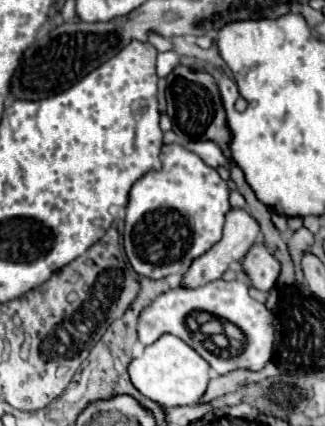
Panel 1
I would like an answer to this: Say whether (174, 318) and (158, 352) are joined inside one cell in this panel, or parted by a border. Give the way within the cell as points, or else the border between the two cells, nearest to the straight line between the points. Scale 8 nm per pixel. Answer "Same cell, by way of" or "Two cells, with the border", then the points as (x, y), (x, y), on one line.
Two cells, with the border (142, 347), (152, 345), (163, 335), (176, 335), (207, 361), (212, 373)

